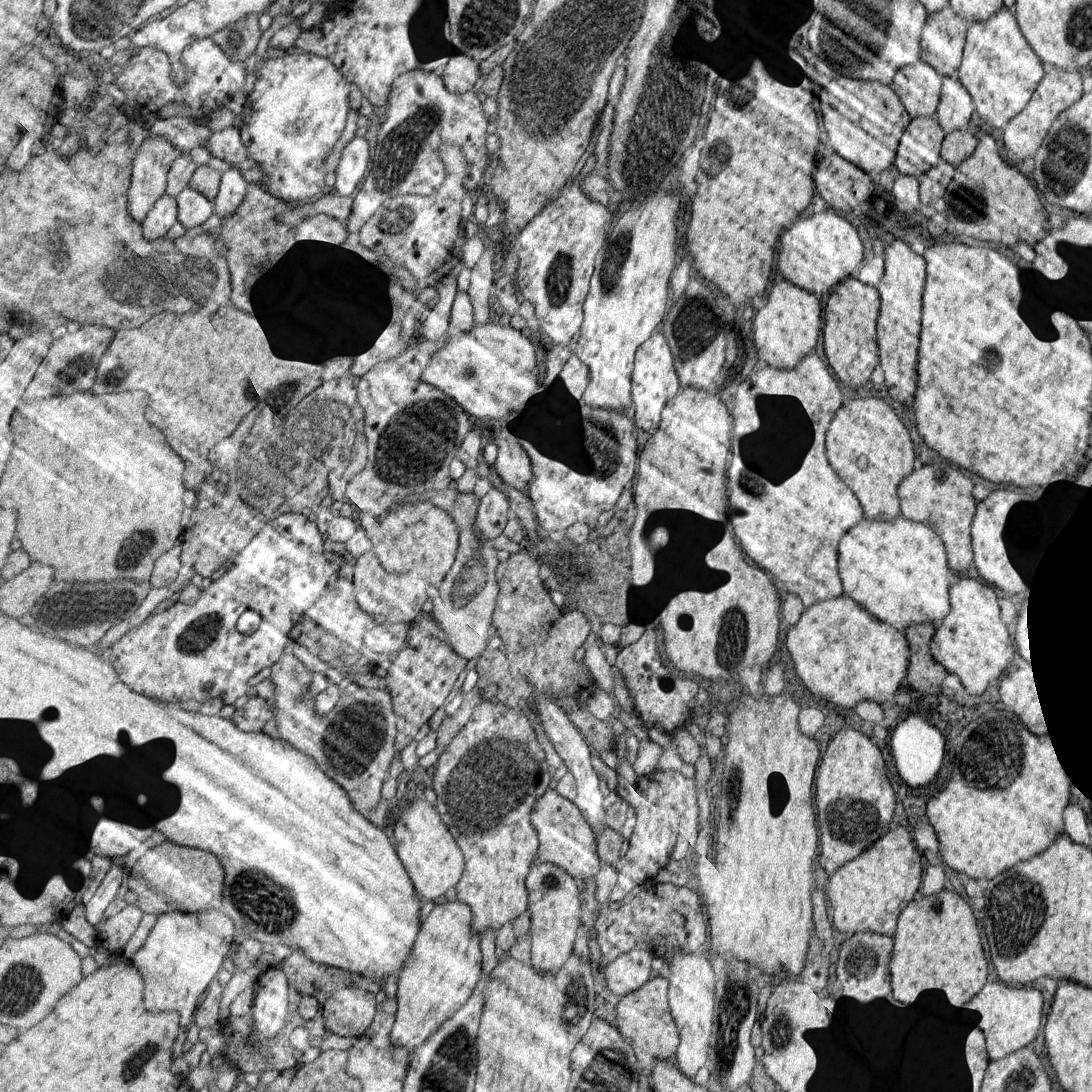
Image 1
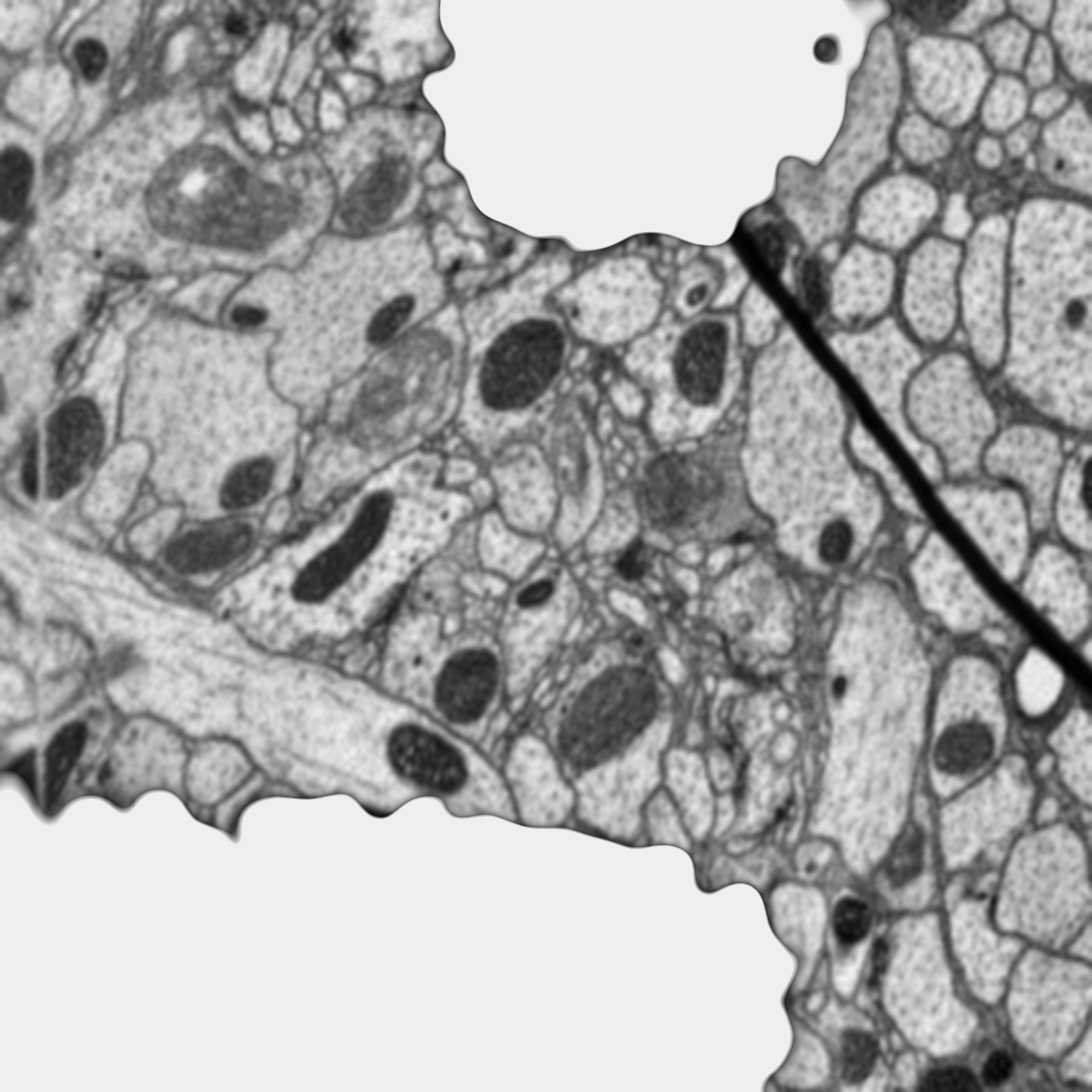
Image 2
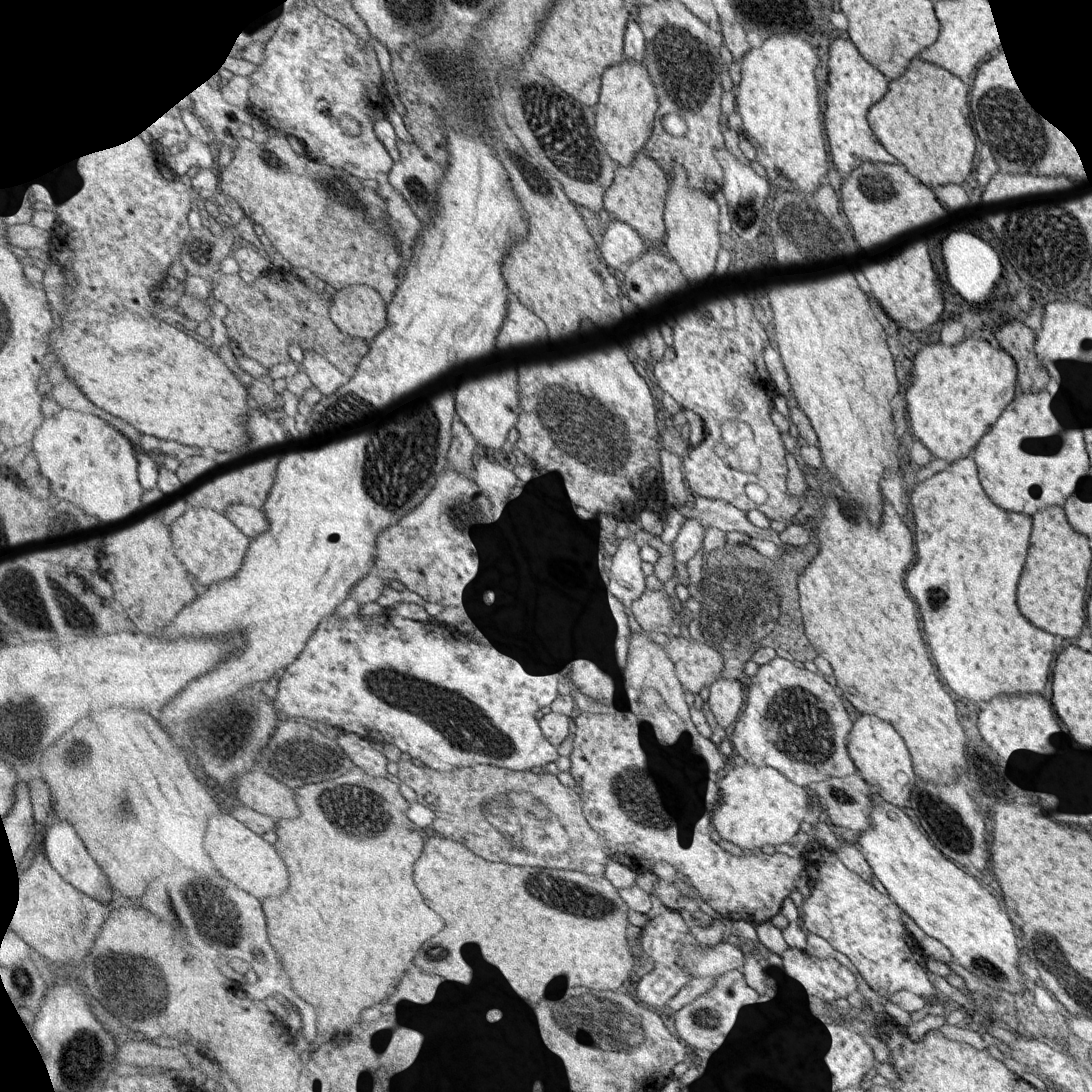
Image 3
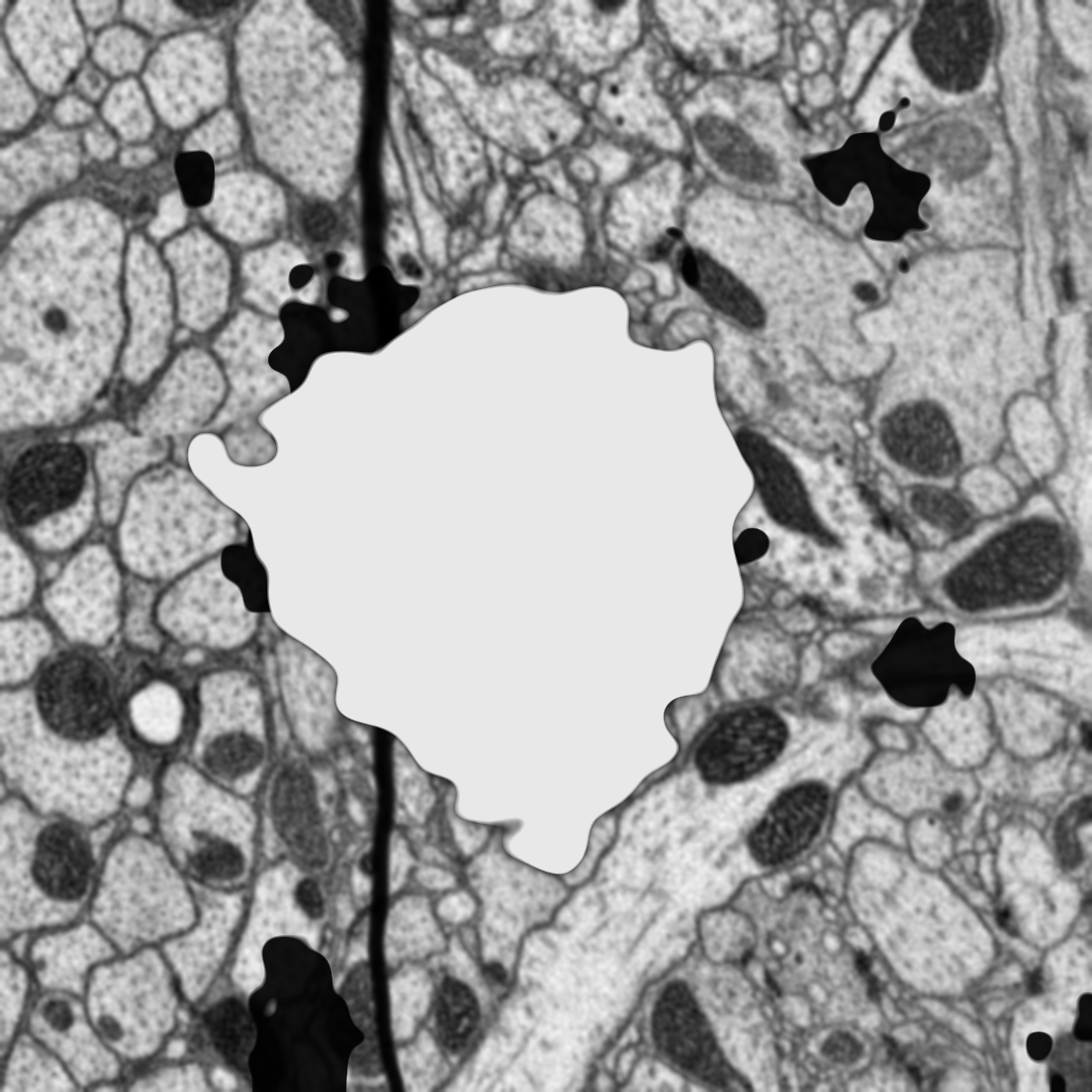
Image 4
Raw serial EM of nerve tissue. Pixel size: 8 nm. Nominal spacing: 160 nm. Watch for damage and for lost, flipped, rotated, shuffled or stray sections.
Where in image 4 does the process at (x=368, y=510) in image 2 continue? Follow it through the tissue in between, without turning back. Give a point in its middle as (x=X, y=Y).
(x=795, y=515)

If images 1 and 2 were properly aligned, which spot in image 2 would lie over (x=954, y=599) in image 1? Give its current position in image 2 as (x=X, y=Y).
(x=1030, y=547)

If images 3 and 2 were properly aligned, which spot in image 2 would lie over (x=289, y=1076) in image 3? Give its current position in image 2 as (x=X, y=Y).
(x=73, y=262)

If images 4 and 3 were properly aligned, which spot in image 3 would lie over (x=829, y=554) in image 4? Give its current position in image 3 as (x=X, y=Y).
(x=396, y=678)

